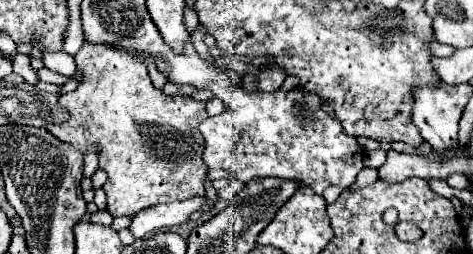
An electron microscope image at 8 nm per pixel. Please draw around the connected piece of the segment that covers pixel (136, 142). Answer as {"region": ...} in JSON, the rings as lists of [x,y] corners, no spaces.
{"region":[[[85,42],[75,54],[75,64],[77,70],[81,70],[79,86],[77,90],[59,96],[59,104],[67,108],[71,116],[65,124],[47,126],[47,132],[79,152],[87,152],[91,146],[99,148],[99,166],[109,176],[105,182],[109,214],[127,216],[155,204],[205,196],[207,166],[203,162],[203,136],[199,134],[199,122],[207,118],[205,102],[191,96],[167,96],[151,84],[147,68],[139,58],[105,44]]]}

